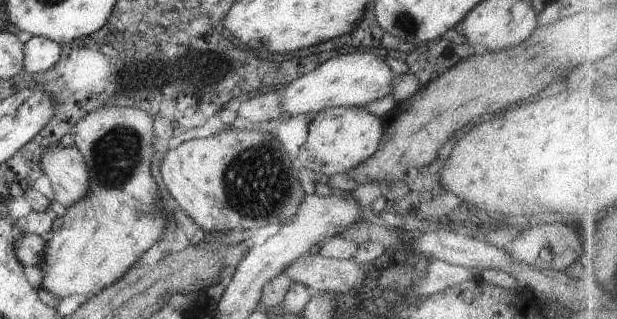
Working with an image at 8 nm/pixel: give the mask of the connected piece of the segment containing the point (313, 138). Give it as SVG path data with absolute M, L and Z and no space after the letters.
M363 107L327 108L315 115L315 120L309 123L309 137L300 148L297 163L301 169L329 177L336 174L348 175L377 152L383 132L383 121Z

